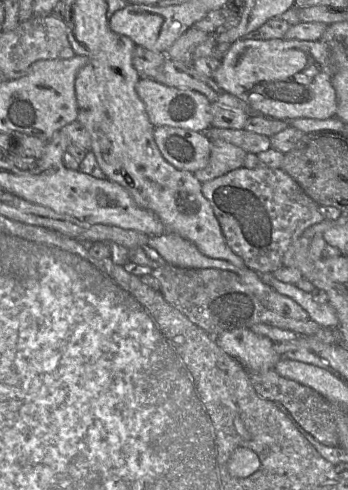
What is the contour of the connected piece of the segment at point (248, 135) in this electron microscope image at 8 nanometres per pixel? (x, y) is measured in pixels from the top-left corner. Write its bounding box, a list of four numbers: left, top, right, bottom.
[205,127,271,154]

